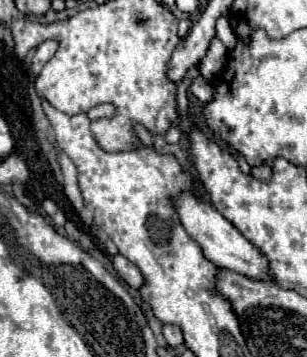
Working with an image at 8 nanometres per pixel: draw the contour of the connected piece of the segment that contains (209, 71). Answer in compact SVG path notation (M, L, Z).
M213 38L213 42L209 46L209 52L199 62L201 76L207 78L207 80L217 78L225 70L225 62L227 62L227 48L221 44L219 38Z

